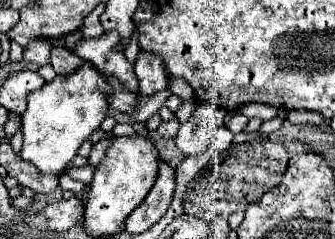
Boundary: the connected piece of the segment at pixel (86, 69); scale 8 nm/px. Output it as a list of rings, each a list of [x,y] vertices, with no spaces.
[[[86,62],[78,72],[70,76],[56,76],[40,90],[28,96],[28,108],[22,114],[22,150],[20,158],[34,164],[40,174],[60,174],[66,164],[78,154],[84,140],[102,124],[108,112],[106,92],[110,86],[104,78]]]

